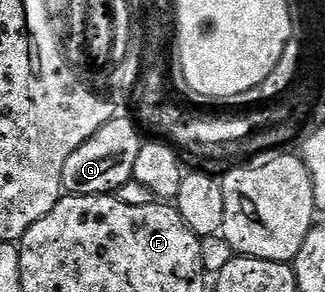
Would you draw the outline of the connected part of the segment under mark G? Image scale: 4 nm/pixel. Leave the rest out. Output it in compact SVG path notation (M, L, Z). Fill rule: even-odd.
M113 117L106 125L102 125L102 129L98 129L98 133L94 133L94 137L90 137L90 141L78 145L78 149L70 153L70 158L66 160L62 169L62 181L67 194L111 195L131 181L134 161L138 161L142 136L141 128L131 118L128 119Z

